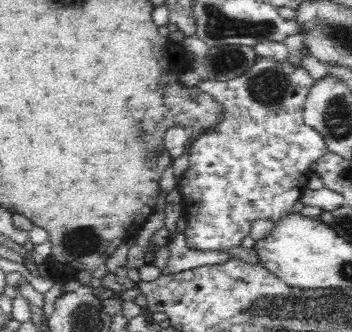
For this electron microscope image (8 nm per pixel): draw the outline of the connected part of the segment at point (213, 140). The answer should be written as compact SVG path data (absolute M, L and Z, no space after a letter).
M258 56L256 64L253 64L252 68L249 68L248 72L245 72L237 79L227 81L217 81L202 78L202 80L196 85L196 88L204 94L211 96L221 106L221 118L217 120L217 124L213 124L211 128L205 128L206 131L201 133L201 136L197 136L195 141L189 148L189 166L182 177L178 180L178 190L181 194L182 208L184 210L185 229L184 235L186 238L187 246L193 250L227 250L233 246L239 246L241 240L245 236L250 235L251 224L254 220L260 218L266 218L272 221L276 221L281 217L287 216L291 213L291 208L297 200L301 198L302 192L307 188L307 183L311 170L311 164L319 159L323 154L328 152L327 143L321 134L314 128L307 126L304 121L304 102L306 96L309 94L311 86L314 84L313 77L309 75L309 72L302 67L295 67L291 61L287 60L283 63L277 63L269 61L268 58Z

